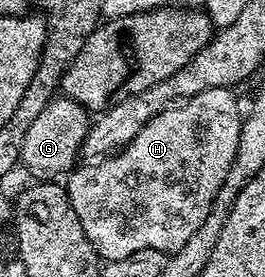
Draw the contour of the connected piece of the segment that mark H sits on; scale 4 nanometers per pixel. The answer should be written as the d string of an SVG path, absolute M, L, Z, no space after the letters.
M231 88L207 89L179 103L173 103L168 108L163 109L161 113L156 113L154 119L150 119L146 123L146 127L142 127L142 131L138 131L138 135L134 135L132 142L124 146L123 149L97 160L95 163L84 163L88 165L82 167L80 165L71 170L70 176L67 178L69 181L66 181L68 198L78 215L78 219L82 223L82 231L86 231L90 243L96 248L97 253L100 254L104 261L126 259L126 255L134 255L134 251L146 251L147 249L171 255L180 250L182 243L186 243L186 239L190 239L190 235L194 235L194 231L198 231L198 227L202 227L206 215L210 215L210 207L214 203L214 199L218 195L218 191L234 163L234 155L238 151L242 109L240 113L240 105L236 102L236 97L232 93L235 92Z

